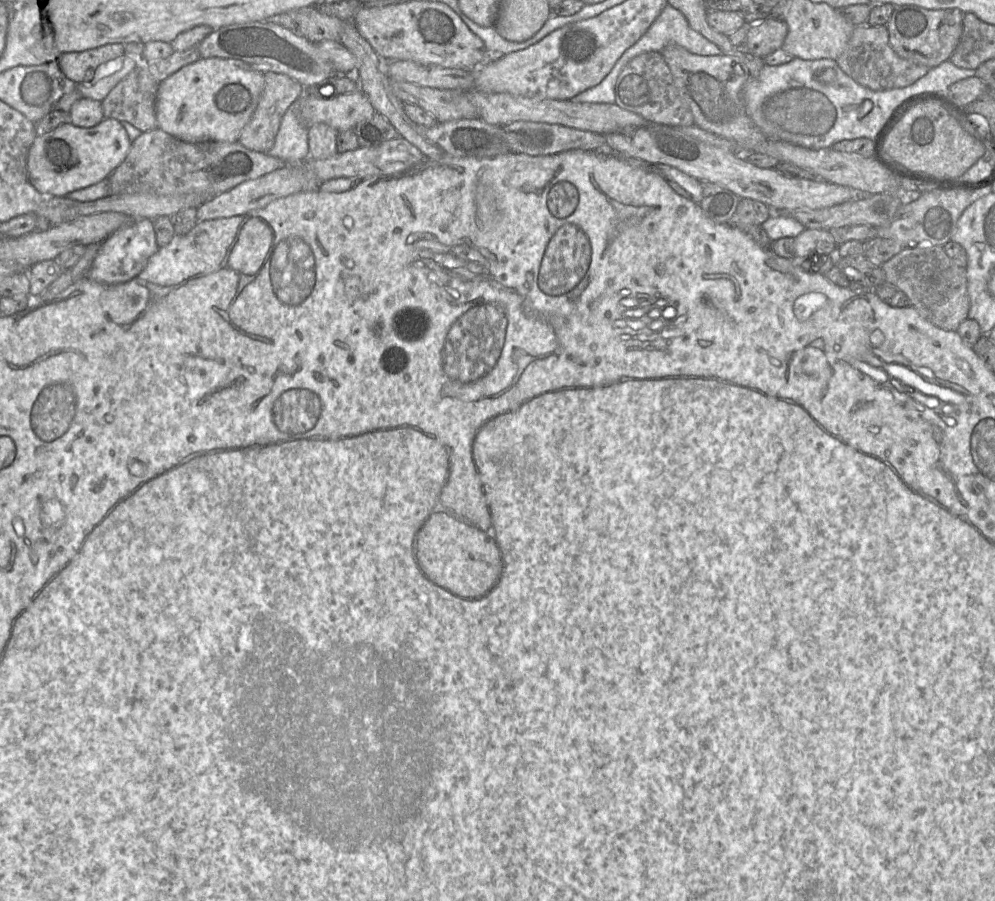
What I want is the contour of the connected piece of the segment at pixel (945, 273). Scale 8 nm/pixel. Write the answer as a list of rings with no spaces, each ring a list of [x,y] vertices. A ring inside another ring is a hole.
[[[941,245],[904,247],[898,254],[882,263],[885,283],[901,290],[922,317],[933,325],[956,331],[968,318],[970,299],[967,291],[966,267],[950,258]]]

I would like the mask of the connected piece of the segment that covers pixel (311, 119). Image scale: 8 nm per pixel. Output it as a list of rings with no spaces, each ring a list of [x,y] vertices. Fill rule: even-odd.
[[[360,89],[330,99],[317,98],[305,92],[296,103],[300,118],[308,129],[316,123],[325,123],[338,132],[353,129],[376,112]]]

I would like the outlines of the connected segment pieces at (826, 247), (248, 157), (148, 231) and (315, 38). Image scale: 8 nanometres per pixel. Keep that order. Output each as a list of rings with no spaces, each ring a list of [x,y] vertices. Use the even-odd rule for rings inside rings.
[[[806,228],[794,238],[794,259],[814,254],[835,254],[837,244],[828,230]]]
[[[159,128],[142,133],[132,142],[131,149],[114,172],[105,180],[109,182],[110,196],[125,194],[156,194],[164,196],[198,194],[203,201],[208,201],[215,196],[227,192],[239,184],[257,179],[284,167],[286,163],[267,153],[249,150],[238,141],[233,143],[204,141],[198,143],[185,142],[177,139]]]
[[[134,220],[101,243],[87,276],[96,282],[107,285],[128,282],[145,268],[149,258],[157,252],[158,248],[153,220]]]
[[[315,6],[276,14],[267,21],[278,24],[312,43],[339,41],[343,27],[343,21],[320,13]]]

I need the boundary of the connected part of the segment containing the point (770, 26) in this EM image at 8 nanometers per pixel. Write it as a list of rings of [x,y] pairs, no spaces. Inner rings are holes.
[[[769,17],[747,26],[746,46],[761,58],[780,49],[788,34],[788,25],[784,20]]]

